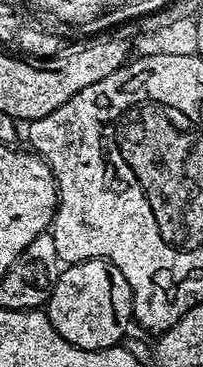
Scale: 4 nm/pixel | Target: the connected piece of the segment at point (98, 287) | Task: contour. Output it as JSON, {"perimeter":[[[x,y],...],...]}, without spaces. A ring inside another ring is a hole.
{"perimeter":[[[105,258],[76,262],[67,265],[59,273],[44,309],[52,328],[56,328],[56,332],[60,332],[60,336],[68,344],[81,350],[112,348],[119,345],[127,337],[128,331],[126,329],[132,326],[134,316],[132,288],[128,288],[128,280],[124,280],[124,272],[120,272],[120,268],[116,268],[116,264],[107,262]]]}

